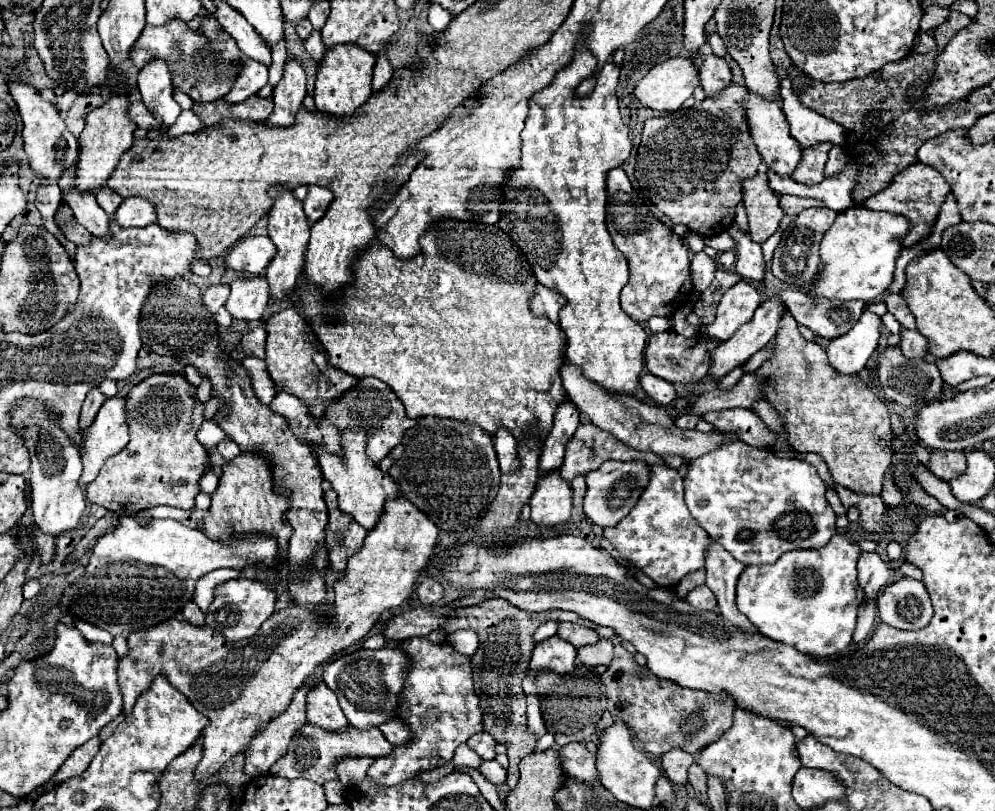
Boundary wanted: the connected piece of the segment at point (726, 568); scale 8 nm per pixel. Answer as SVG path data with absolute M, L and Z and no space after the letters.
M711 540L705 556L705 572L707 572L705 584L717 596L719 612L733 624L739 624L741 628L751 628L751 632L759 632L747 620L747 616L743 616L735 606L735 586L743 568L745 566L741 562L737 562L725 548L719 548L719 544Z

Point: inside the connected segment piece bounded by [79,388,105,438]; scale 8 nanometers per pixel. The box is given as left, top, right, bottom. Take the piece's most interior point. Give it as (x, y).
(91, 406)

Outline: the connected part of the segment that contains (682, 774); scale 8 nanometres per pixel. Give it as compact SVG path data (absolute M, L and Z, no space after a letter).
M673 748L667 754L661 756L661 764L665 774L669 776L669 780L673 784L685 784L687 782L687 768L695 762L693 754L681 750L681 748Z

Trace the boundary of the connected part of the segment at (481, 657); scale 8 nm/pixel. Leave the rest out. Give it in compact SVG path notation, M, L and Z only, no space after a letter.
M489 598L471 608L459 608L459 612L451 612L445 624L441 624L443 632L455 632L461 628L475 628L479 632L479 650L473 656L473 680L475 690L479 692L479 700L483 706L483 724L485 732L495 736L497 742L507 746L509 768L507 768L507 784L517 786L519 770L517 764L529 752L533 752L537 738L529 734L525 728L525 694L521 688L521 680L531 660L533 652L533 632L547 620L555 622L577 622L588 628L595 628L588 620L577 618L573 612L523 612L503 598Z

